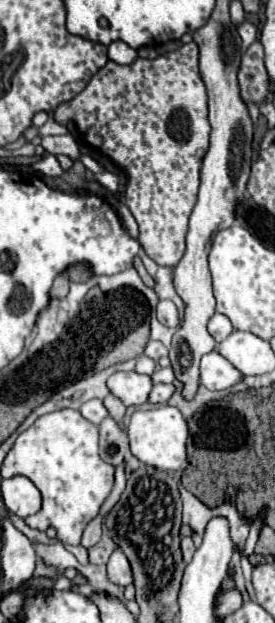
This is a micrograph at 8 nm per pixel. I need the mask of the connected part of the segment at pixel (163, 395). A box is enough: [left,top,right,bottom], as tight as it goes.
[148,385,174,403]

